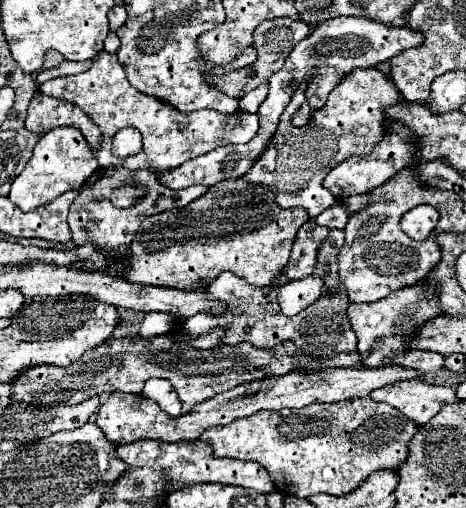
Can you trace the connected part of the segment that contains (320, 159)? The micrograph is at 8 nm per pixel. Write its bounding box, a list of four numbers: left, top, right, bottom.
[244,68,400,218]

